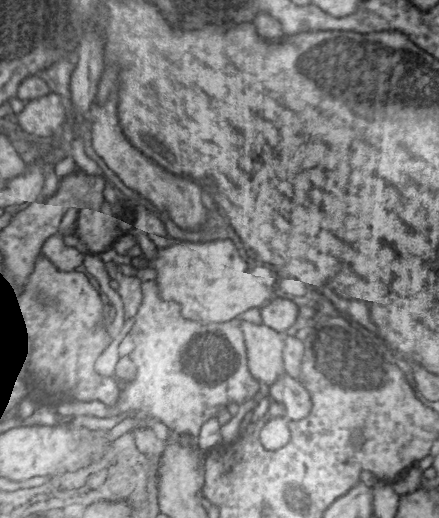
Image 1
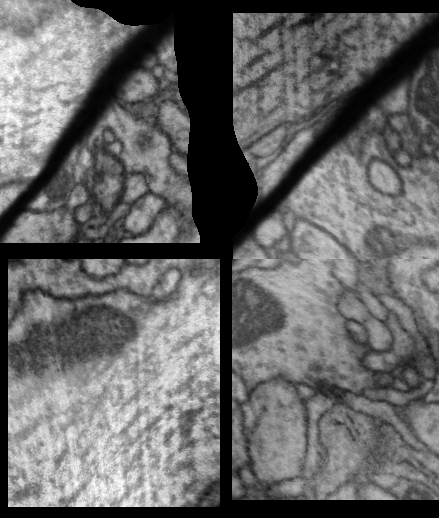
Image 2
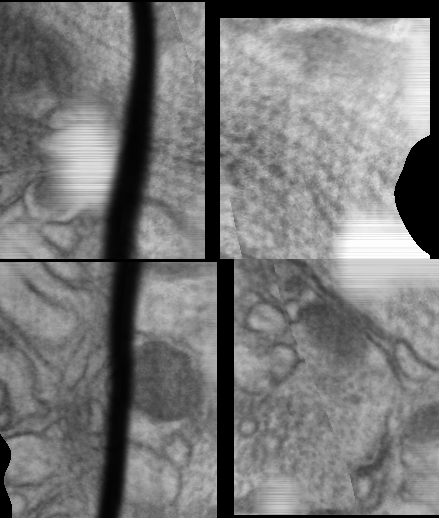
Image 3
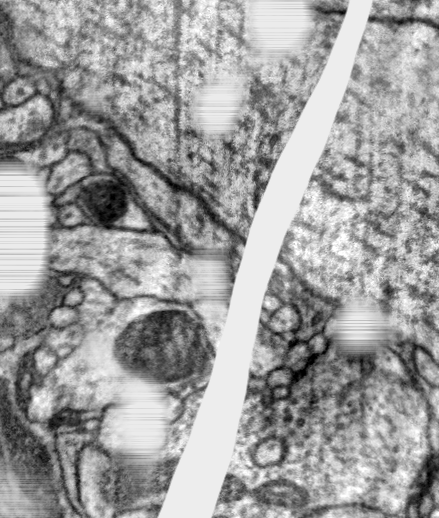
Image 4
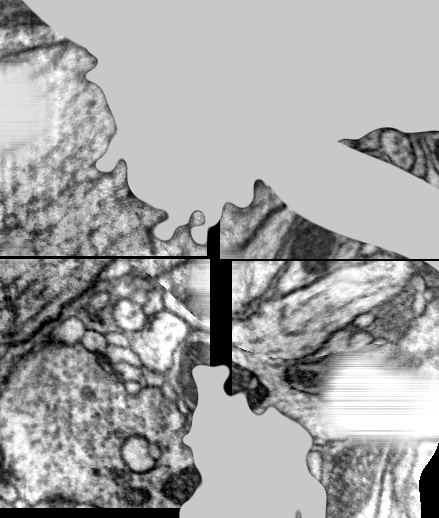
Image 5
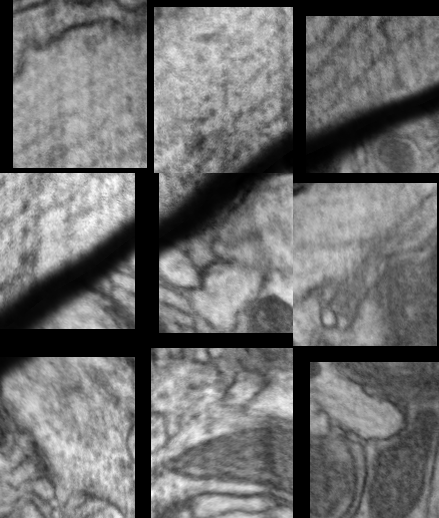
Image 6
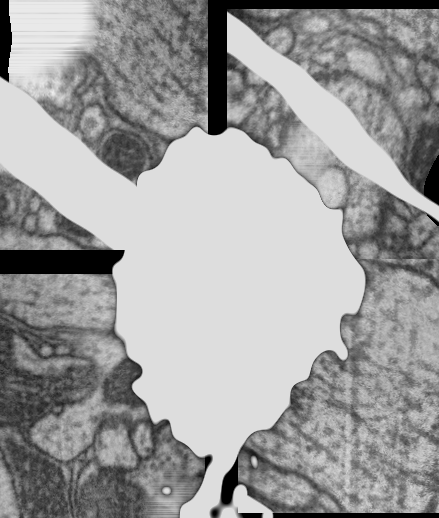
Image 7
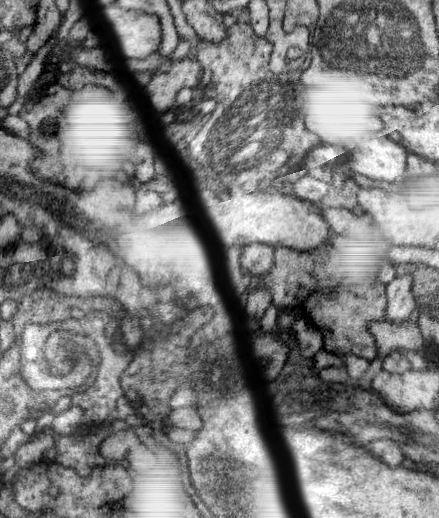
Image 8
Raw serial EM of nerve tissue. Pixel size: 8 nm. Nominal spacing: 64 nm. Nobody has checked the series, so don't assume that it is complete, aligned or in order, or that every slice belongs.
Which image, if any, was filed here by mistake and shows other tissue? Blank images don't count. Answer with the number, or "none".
8

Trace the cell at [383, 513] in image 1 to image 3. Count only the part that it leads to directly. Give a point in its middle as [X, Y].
[361, 485]

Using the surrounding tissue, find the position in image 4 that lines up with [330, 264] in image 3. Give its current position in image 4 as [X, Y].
[355, 289]

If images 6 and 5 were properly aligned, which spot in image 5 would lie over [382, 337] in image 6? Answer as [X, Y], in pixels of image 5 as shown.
[427, 343]

